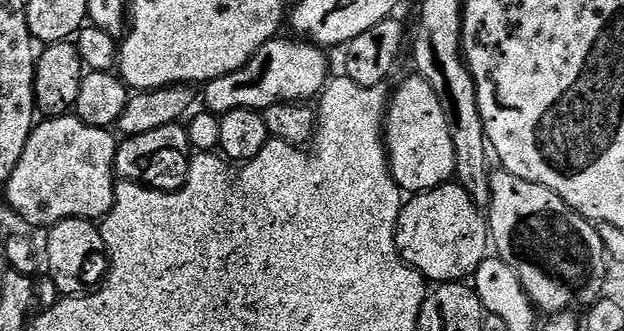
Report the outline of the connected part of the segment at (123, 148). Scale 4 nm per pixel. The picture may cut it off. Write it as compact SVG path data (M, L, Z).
M182 124L159 127L143 135L126 138L118 144L114 176L120 181L146 183L148 188L161 192L177 192L185 185L189 162L193 155L189 132Z

